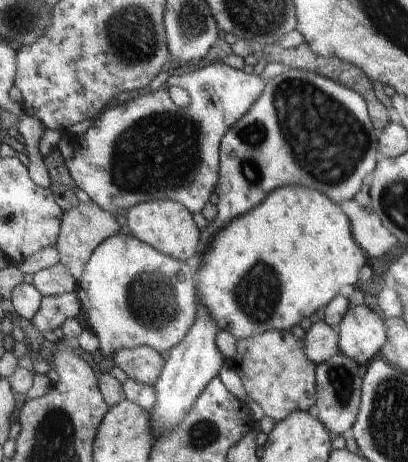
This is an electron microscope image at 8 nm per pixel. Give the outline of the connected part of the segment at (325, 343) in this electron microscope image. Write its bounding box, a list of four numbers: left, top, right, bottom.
[306,321,341,365]

